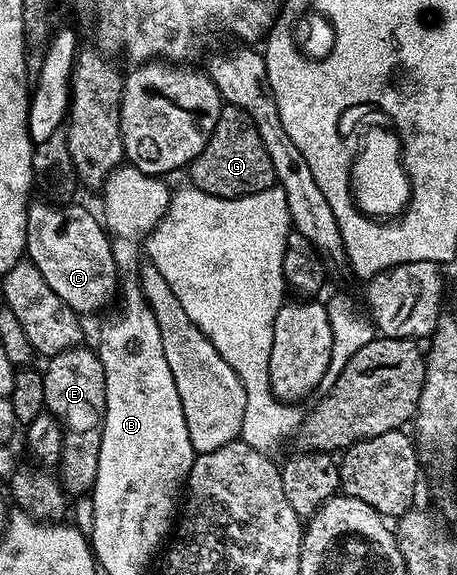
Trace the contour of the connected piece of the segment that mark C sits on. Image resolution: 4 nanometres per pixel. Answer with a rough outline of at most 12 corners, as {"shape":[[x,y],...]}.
{"shape":[[33,200],[27,260],[76,313],[118,293],[112,238],[79,203]]}

